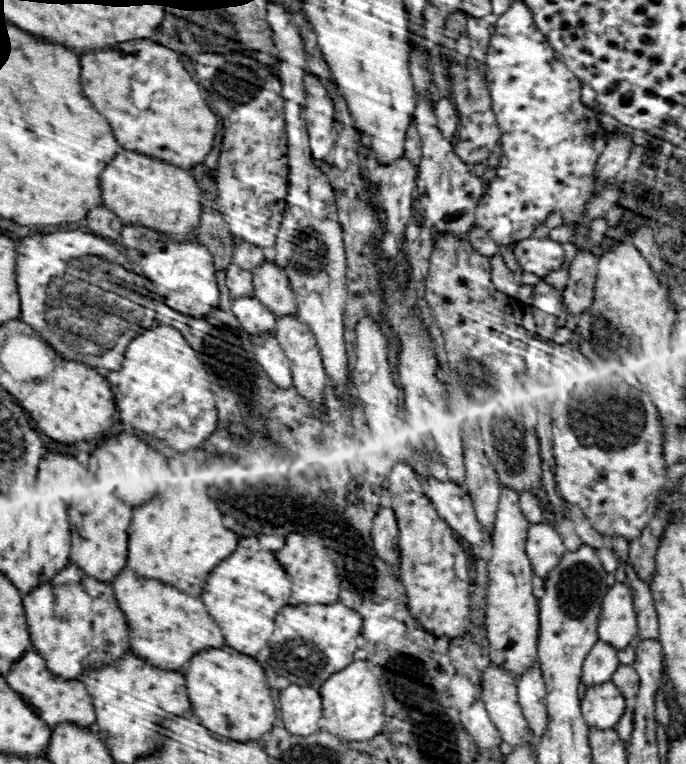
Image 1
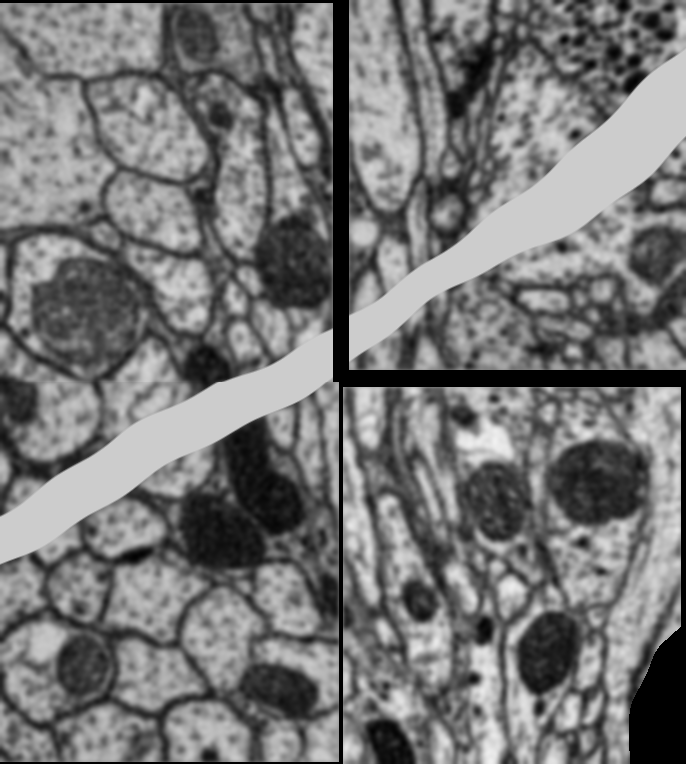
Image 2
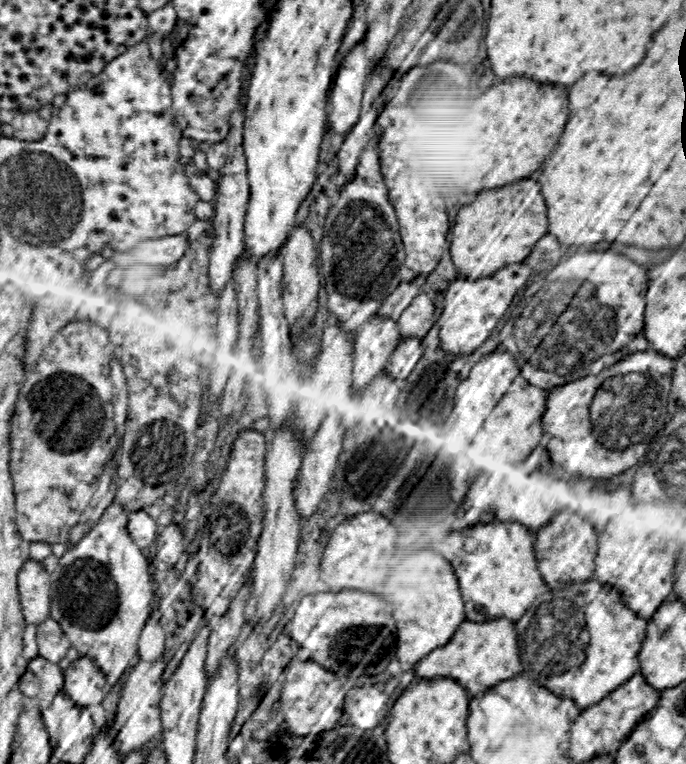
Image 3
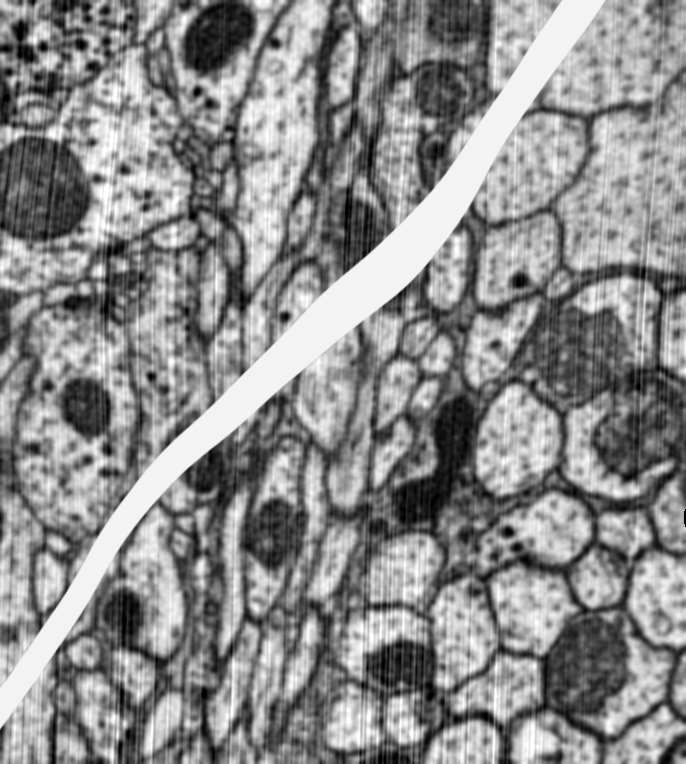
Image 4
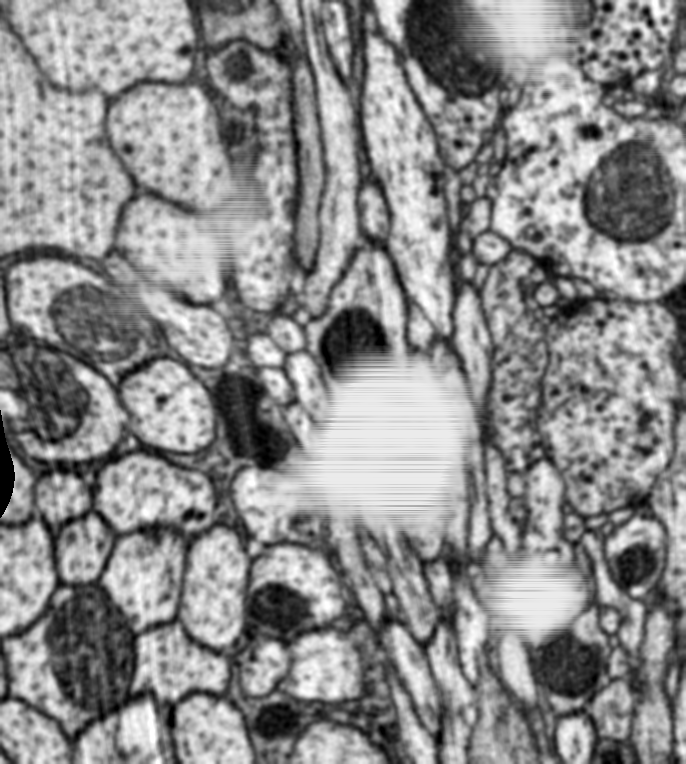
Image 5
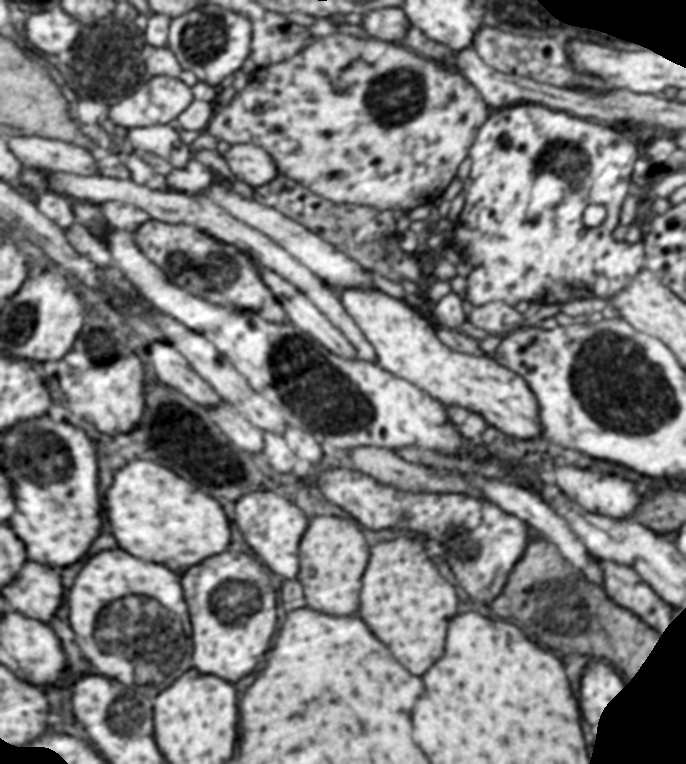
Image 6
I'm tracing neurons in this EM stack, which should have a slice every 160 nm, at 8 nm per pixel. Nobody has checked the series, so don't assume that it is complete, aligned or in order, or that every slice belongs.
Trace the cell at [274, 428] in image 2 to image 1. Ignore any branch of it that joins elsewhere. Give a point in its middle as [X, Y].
[268, 350]

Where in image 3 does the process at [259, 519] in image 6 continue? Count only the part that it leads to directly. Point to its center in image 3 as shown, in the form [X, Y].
[469, 312]

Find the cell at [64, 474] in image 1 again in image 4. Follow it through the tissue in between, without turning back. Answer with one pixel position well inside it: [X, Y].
[628, 532]

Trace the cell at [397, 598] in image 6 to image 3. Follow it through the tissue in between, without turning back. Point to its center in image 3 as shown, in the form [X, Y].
[506, 134]

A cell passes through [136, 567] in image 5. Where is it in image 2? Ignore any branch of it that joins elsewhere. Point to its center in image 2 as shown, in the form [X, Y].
[151, 590]

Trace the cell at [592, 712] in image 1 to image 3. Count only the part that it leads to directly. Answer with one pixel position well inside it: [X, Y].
[85, 685]

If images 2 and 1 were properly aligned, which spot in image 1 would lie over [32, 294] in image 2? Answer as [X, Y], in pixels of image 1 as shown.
[45, 306]

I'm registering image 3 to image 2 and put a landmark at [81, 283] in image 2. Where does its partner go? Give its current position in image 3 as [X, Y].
[575, 288]

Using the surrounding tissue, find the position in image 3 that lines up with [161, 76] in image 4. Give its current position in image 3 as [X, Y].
[160, 86]

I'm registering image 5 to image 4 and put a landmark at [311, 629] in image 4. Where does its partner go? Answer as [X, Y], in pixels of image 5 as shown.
[374, 579]

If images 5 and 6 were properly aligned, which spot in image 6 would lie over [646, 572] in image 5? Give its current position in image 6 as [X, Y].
[199, 28]

